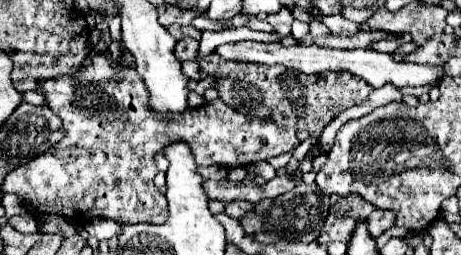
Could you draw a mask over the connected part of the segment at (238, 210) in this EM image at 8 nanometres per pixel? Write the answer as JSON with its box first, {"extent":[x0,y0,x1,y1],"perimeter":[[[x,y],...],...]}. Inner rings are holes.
{"extent":[225,201,253,219],"perimeter":[[[231,201],[231,203],[227,203],[225,205],[225,213],[229,215],[229,217],[235,217],[235,219],[241,219],[243,215],[247,215],[247,213],[251,213],[253,211],[253,203],[249,203],[249,201]]]}

